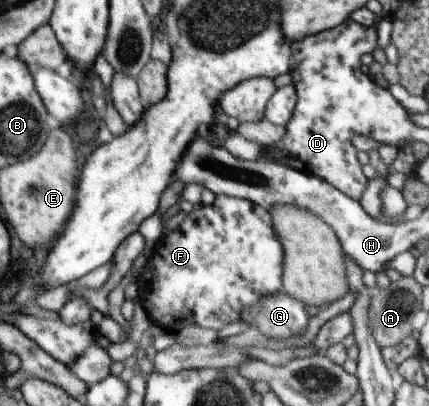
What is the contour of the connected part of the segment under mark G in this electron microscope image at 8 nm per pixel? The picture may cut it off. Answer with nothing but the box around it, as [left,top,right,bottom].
[242,291,311,340]

